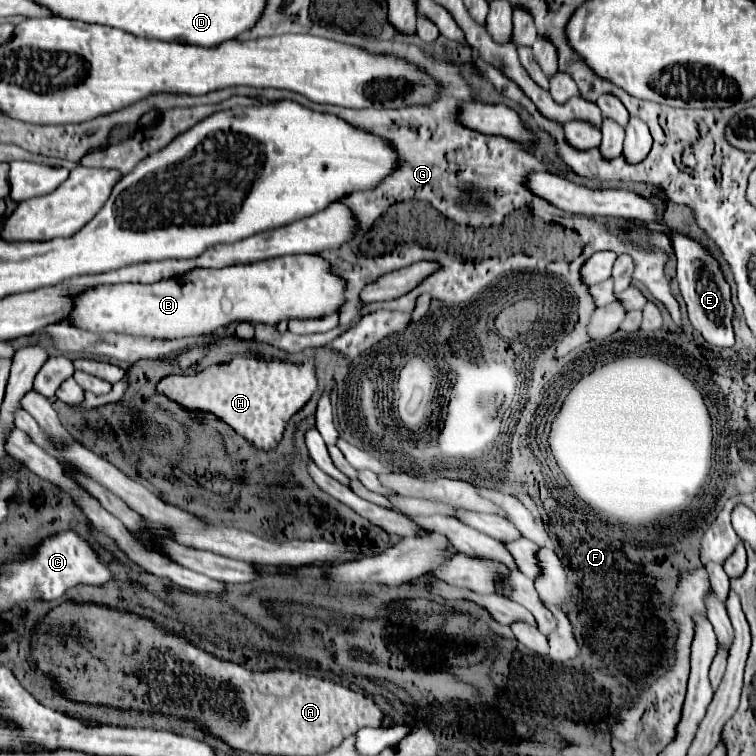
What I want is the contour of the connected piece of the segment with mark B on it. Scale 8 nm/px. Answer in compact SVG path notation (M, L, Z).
M288 255L276 257L274 261L260 261L256 265L234 265L230 269L194 269L182 277L174 277L168 281L158 281L156 285L102 285L92 293L84 293L80 305L70 315L74 325L80 325L94 333L116 331L116 333L132 333L160 339L174 339L186 335L202 335L210 333L226 323L240 321L258 321L258 323L280 323L284 319L316 319L330 315L340 309L344 303L346 281L328 273L328 265L320 261L318 255Z

